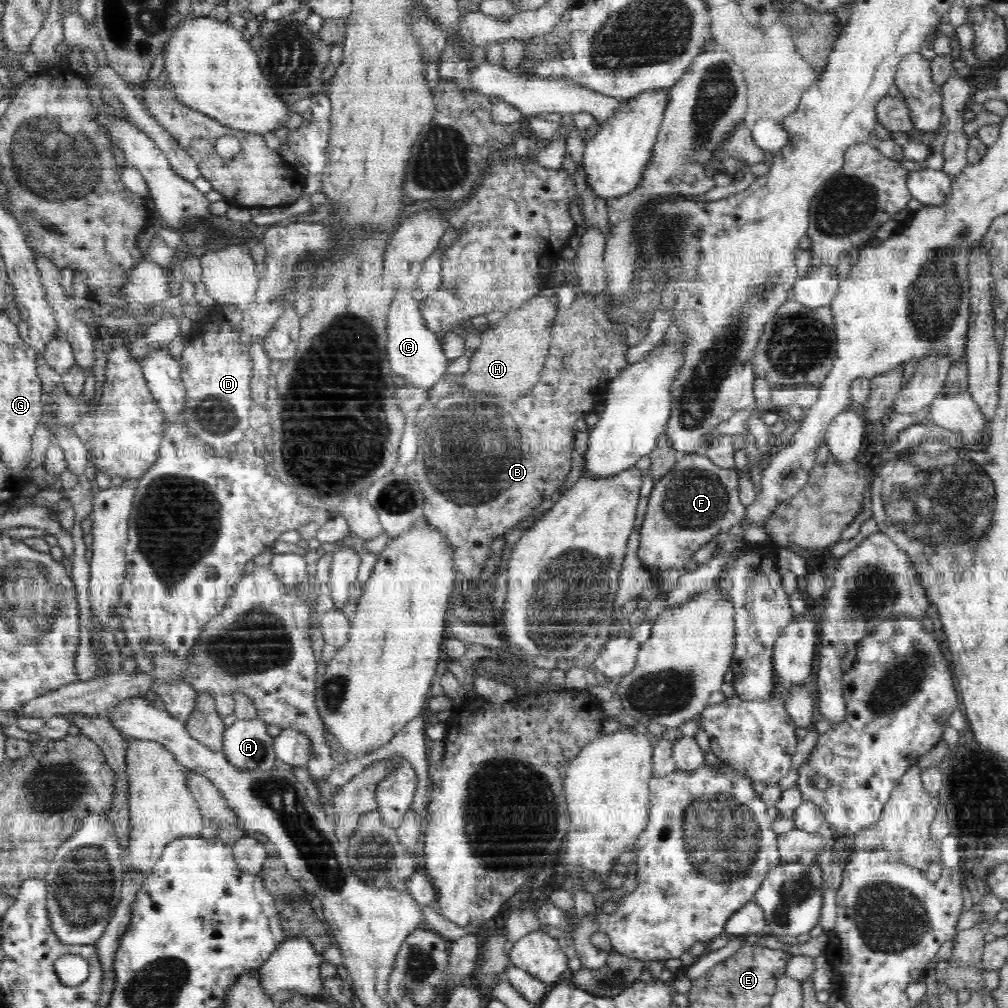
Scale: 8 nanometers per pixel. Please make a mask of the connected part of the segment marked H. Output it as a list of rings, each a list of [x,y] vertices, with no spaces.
[[[555,292],[529,298],[520,309],[508,312],[497,324],[479,333],[482,344],[469,353],[470,368],[459,376],[462,389],[513,400],[534,387],[551,346],[551,329],[557,316]]]

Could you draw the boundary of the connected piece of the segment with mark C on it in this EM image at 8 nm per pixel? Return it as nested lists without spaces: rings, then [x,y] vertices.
[[[404,291],[398,292],[389,306],[387,317],[387,356],[403,381],[403,385],[429,391],[447,373],[449,360],[441,348],[440,335],[424,323],[423,312],[418,312],[418,302]]]

